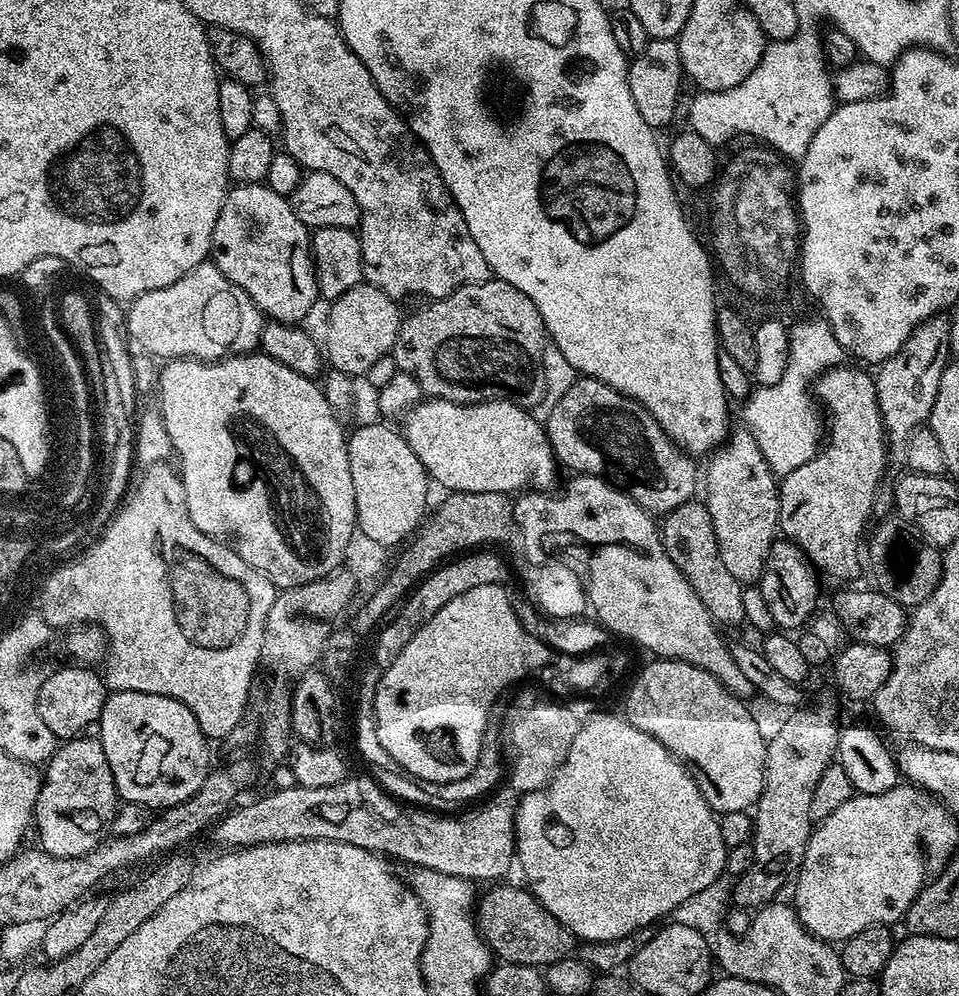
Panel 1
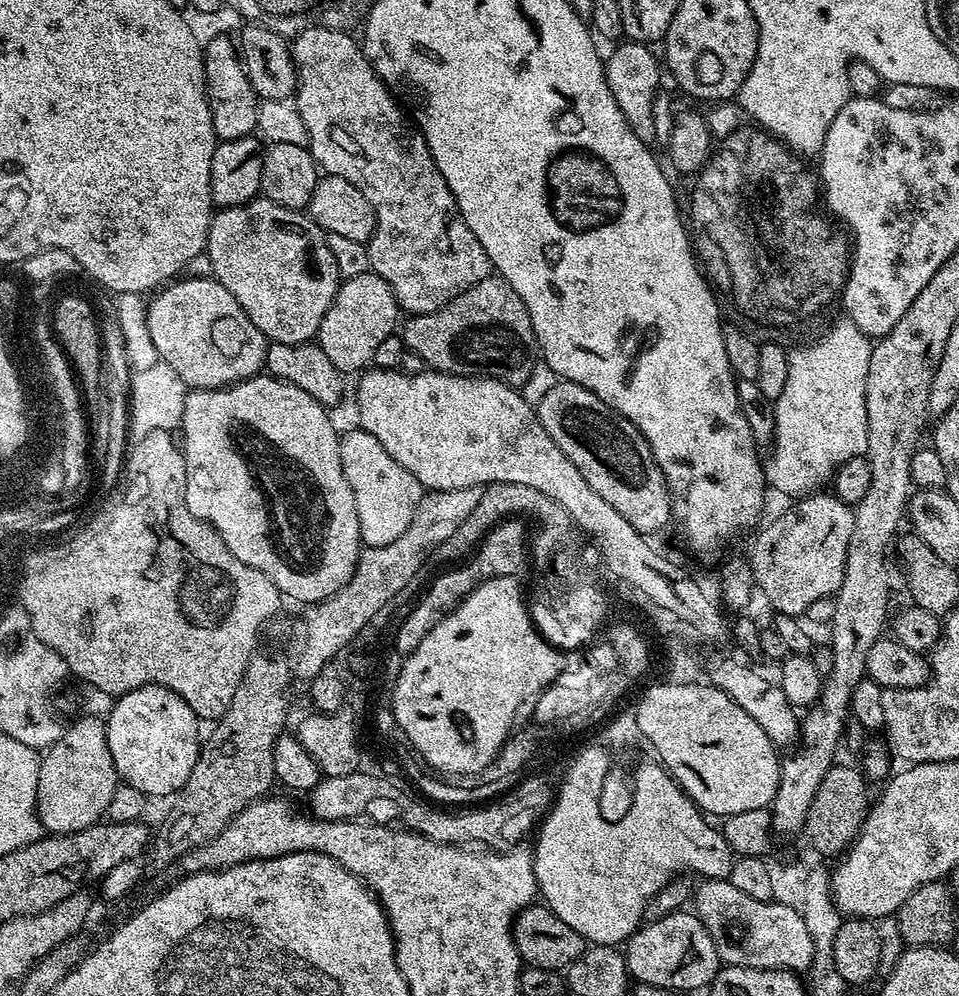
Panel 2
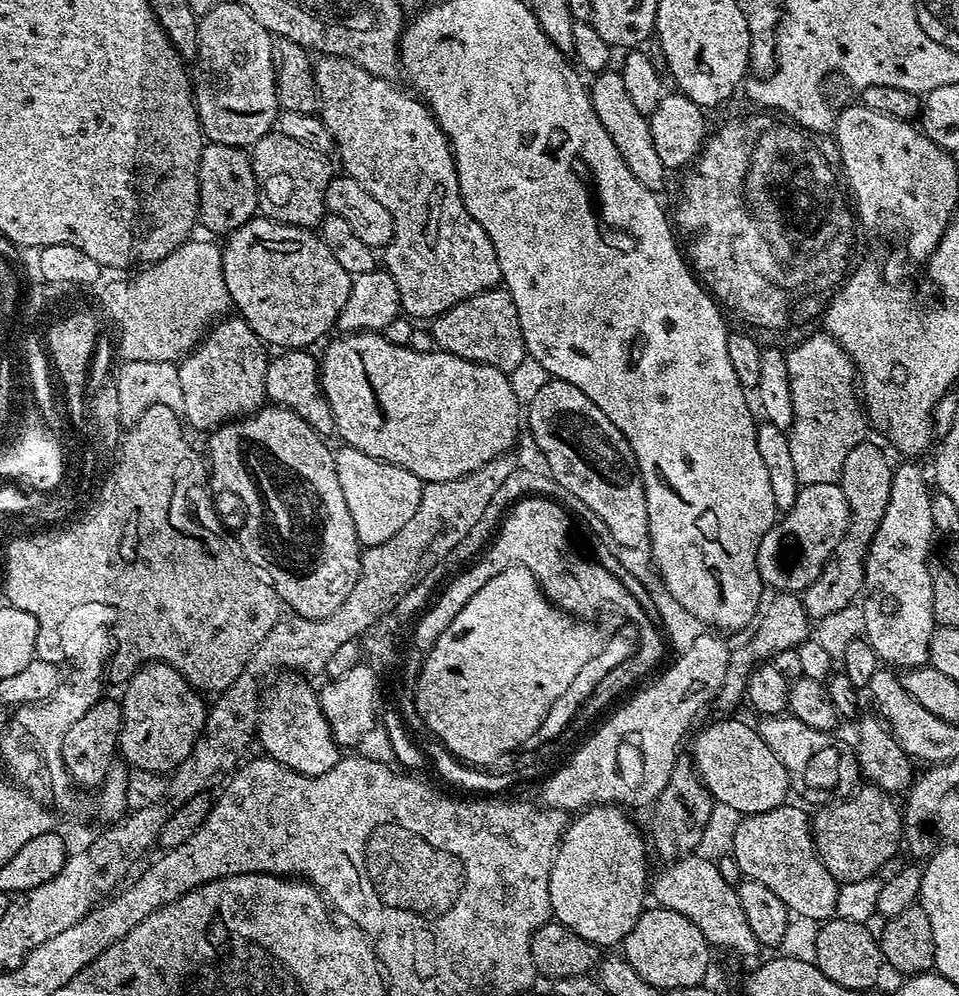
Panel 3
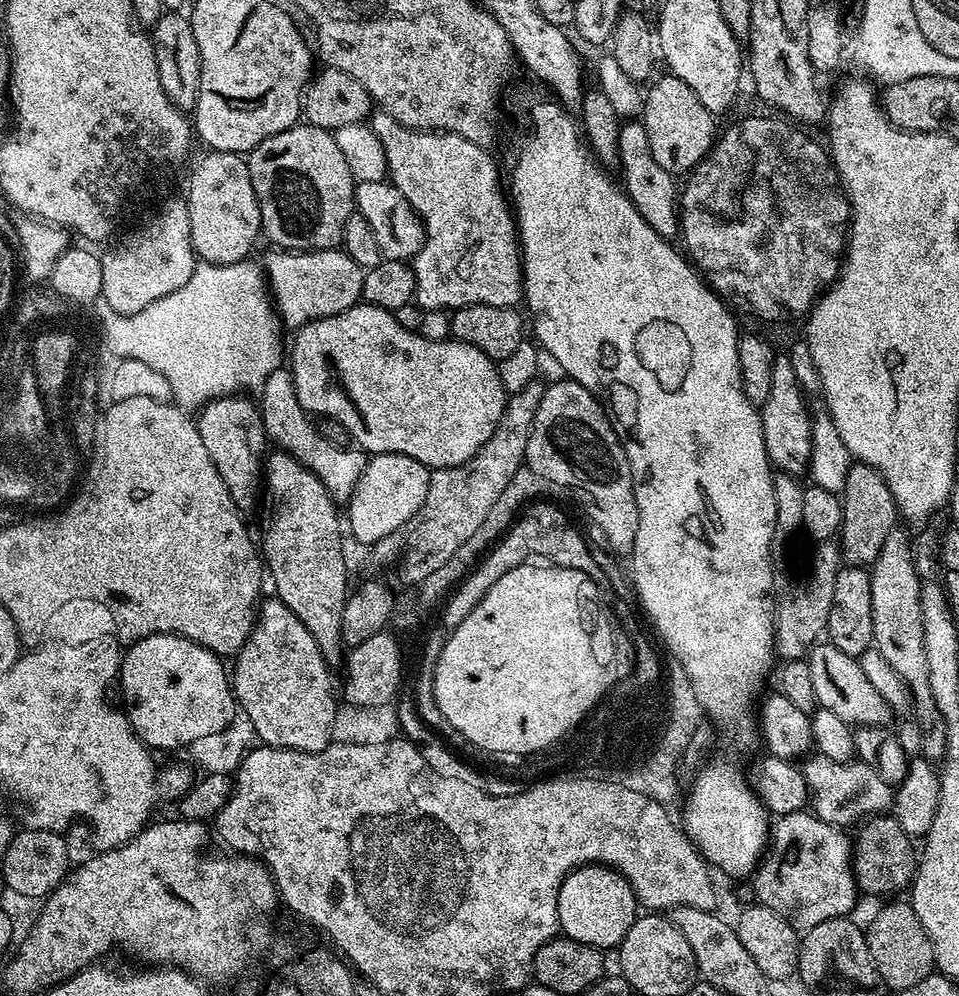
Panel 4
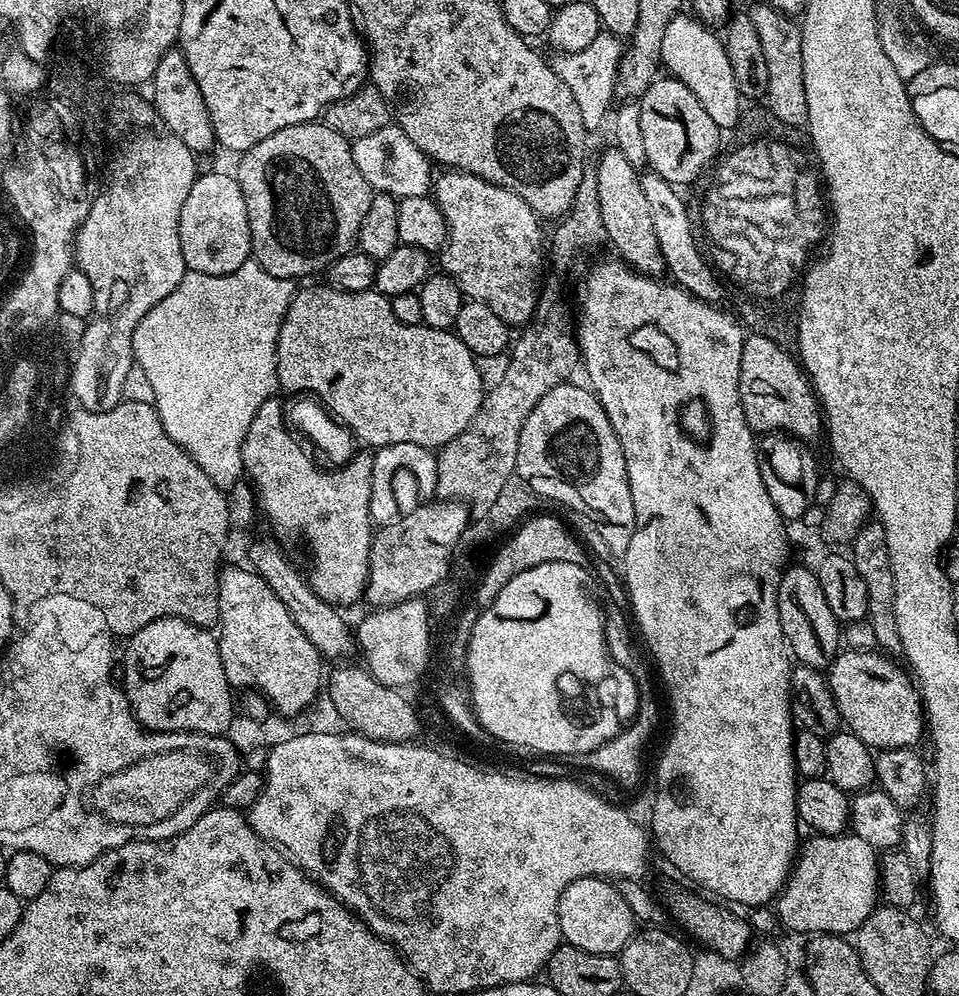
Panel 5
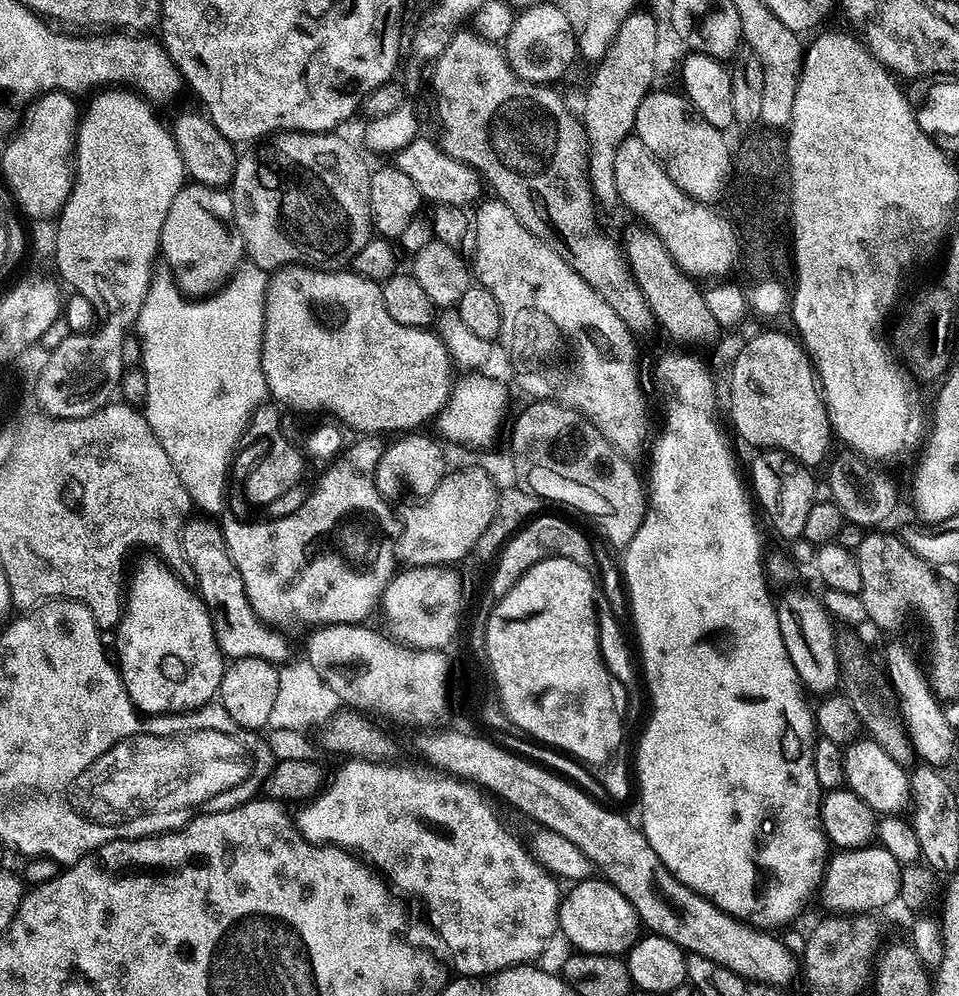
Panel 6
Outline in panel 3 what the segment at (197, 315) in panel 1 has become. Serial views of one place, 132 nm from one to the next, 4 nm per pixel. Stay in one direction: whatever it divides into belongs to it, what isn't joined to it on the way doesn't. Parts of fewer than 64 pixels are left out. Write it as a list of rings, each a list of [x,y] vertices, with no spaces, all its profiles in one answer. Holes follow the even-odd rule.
[[[232,314],[213,323],[200,343],[178,364],[185,407],[183,419],[196,428],[212,430],[259,412],[266,404],[269,359],[270,352],[264,341],[254,334],[254,330],[250,330],[248,323],[241,320],[239,315]]]

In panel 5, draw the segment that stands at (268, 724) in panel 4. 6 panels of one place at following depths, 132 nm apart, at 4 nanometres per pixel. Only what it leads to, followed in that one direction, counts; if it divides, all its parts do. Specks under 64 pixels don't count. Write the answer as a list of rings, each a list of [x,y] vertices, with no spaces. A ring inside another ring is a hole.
[[[221,567],[218,576],[218,650],[222,654],[222,670],[226,670],[233,689],[255,690],[281,717],[299,717],[299,712],[309,709],[317,699],[316,691],[321,691],[322,657],[290,618],[282,598],[251,567],[243,567]]]

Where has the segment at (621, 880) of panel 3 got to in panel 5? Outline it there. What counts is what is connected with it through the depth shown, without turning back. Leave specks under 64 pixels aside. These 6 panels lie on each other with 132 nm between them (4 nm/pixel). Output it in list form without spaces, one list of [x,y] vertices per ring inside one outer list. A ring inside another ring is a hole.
[[[583,876],[581,880],[570,882],[558,902],[556,913],[561,937],[590,954],[616,956],[623,952],[638,928],[636,917],[630,906],[626,906],[626,898],[622,898],[615,883],[599,876]]]

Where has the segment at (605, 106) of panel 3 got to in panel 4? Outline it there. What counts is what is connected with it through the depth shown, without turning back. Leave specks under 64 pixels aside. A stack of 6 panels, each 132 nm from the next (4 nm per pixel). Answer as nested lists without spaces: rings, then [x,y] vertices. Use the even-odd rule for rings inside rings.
[[[632,118],[621,123],[618,134],[618,168],[624,171],[622,187],[634,202],[638,214],[650,222],[657,234],[672,238],[678,232],[678,184],[675,184],[673,173],[662,170],[658,162],[654,162],[654,154],[650,150],[650,138],[646,134],[643,123]]]

